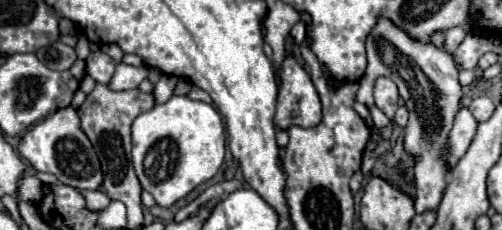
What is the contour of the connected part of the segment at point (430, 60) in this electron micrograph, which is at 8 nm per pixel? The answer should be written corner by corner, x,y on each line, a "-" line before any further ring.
380,18
374,32
366,40
368,50
368,68
362,80
358,82
358,94
356,100
367,107
374,104
374,82
380,76
386,76
396,82
400,96
404,98
408,110
410,110
410,122
406,126
406,138
404,146
414,158
414,176
416,176
416,200
414,208
416,214
436,210
442,192
446,188
446,138
452,128
460,98
462,98
462,86
458,84
458,70
454,66
454,58
436,48
434,44
424,44
418,40
412,40
406,32
396,28
390,20

